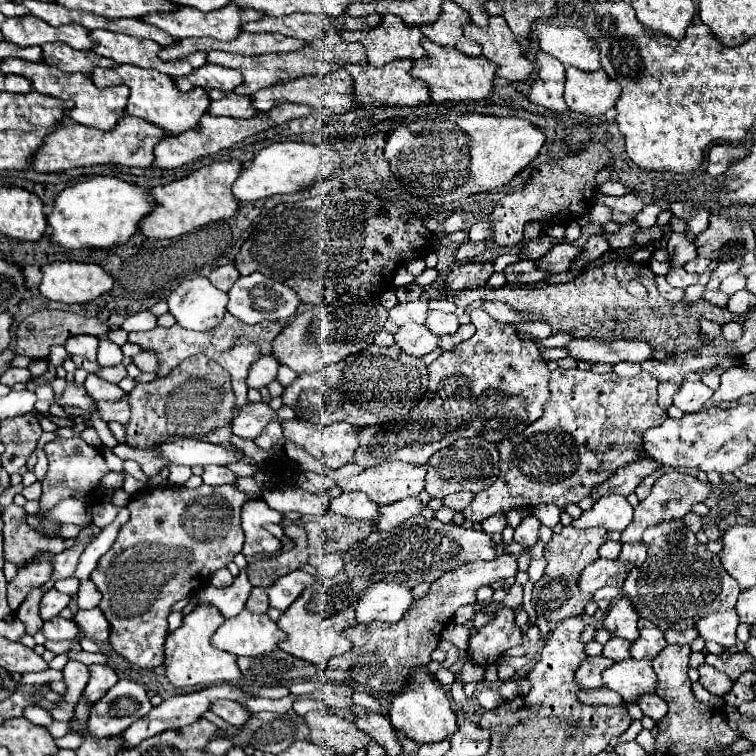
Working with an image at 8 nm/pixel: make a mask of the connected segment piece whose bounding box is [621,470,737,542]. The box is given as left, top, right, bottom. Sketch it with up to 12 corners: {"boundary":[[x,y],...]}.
{"boundary":[[683,472],[663,474],[635,506],[621,542],[641,542],[643,530],[683,518],[709,496],[737,494]]}

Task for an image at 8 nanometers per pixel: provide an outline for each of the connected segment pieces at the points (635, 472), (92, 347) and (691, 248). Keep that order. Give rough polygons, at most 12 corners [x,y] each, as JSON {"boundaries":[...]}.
{"boundaries":[[[649,456],[619,468],[597,496],[629,496],[645,476],[661,468]],[[75,336],[65,342],[71,356],[97,360],[99,338]],[[673,232],[667,248],[671,266],[697,256],[695,238]]]}

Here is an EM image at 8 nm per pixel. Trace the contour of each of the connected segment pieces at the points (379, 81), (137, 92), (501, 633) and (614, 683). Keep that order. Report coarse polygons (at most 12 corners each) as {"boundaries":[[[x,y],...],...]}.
{"boundaries":[[[411,60],[343,66],[355,102],[421,106],[427,84]],[[131,64],[97,68],[97,88],[129,86],[127,114],[167,134],[195,128],[203,88],[179,92],[171,76]],[[503,606],[469,638],[479,666],[495,664],[523,634]],[[649,660],[615,662],[603,672],[605,688],[635,704],[655,692]]]}

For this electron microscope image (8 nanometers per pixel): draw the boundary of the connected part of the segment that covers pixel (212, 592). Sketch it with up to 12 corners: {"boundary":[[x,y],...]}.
{"boundary":[[241,568],[229,588],[207,584],[199,590],[199,604],[209,602],[233,618],[253,590],[247,568]]}

